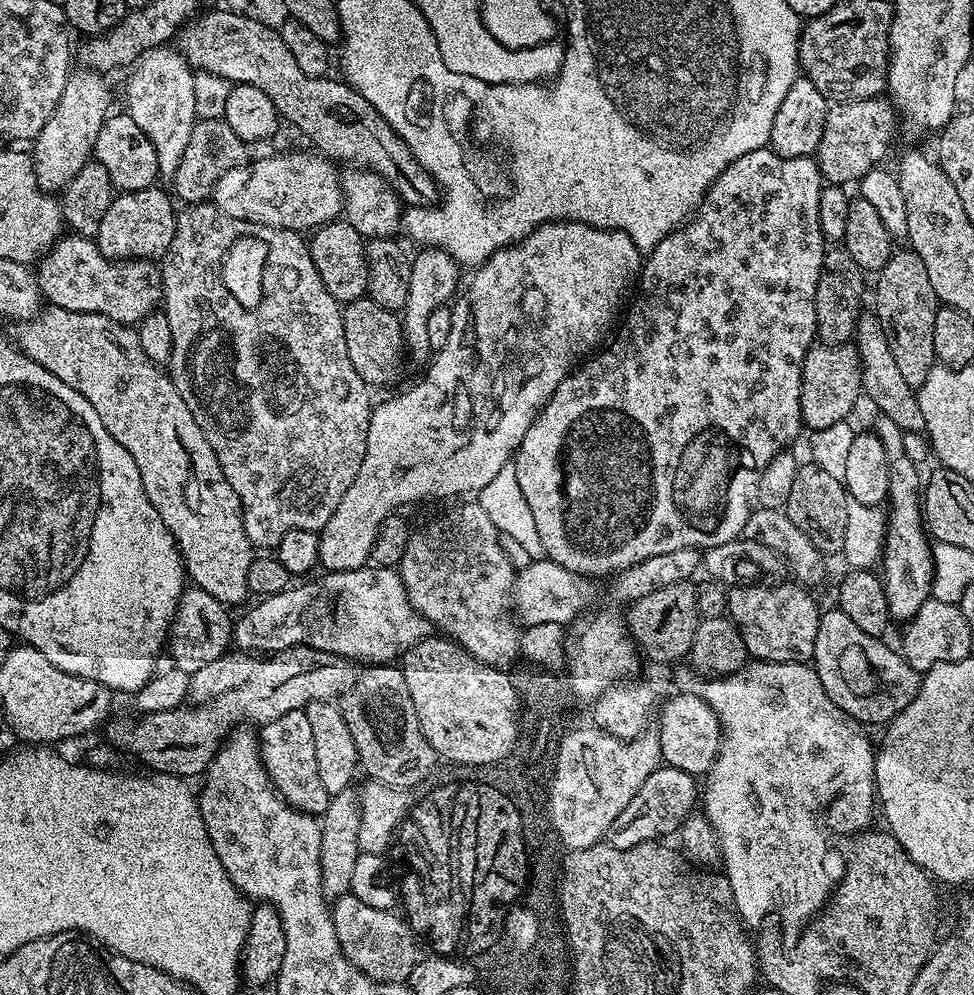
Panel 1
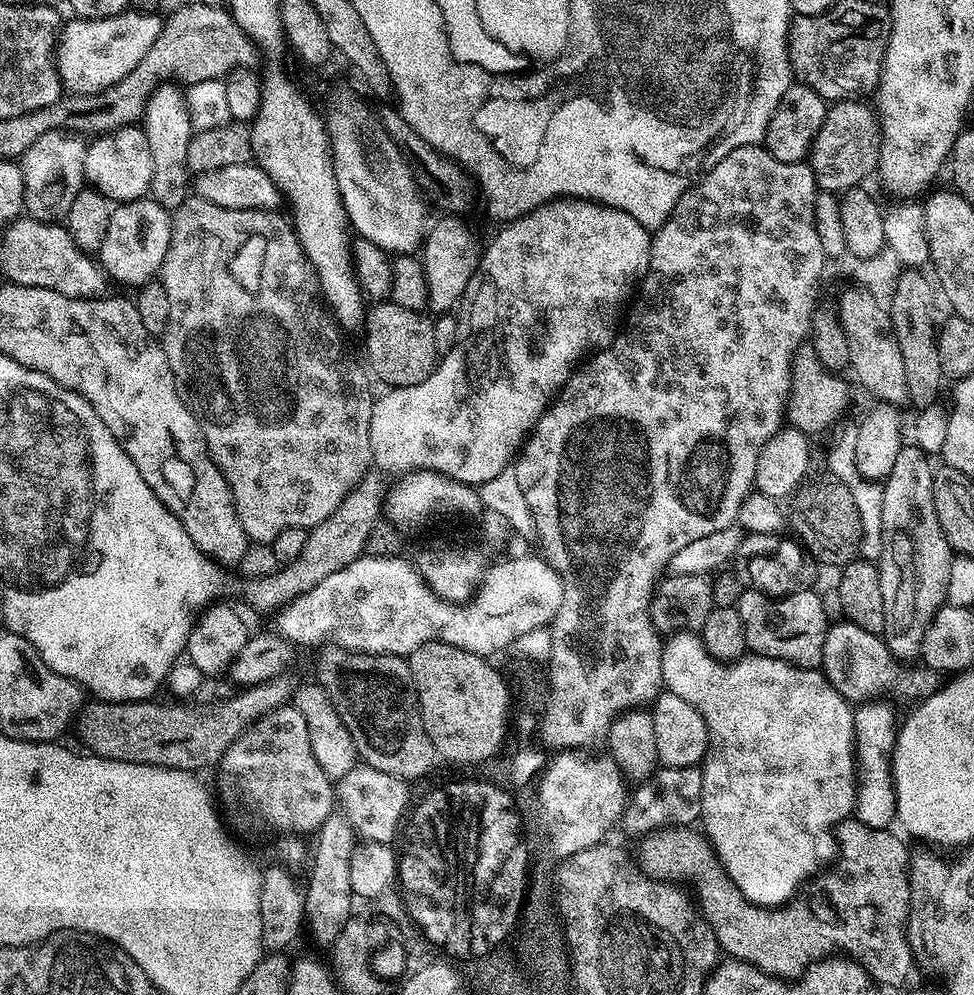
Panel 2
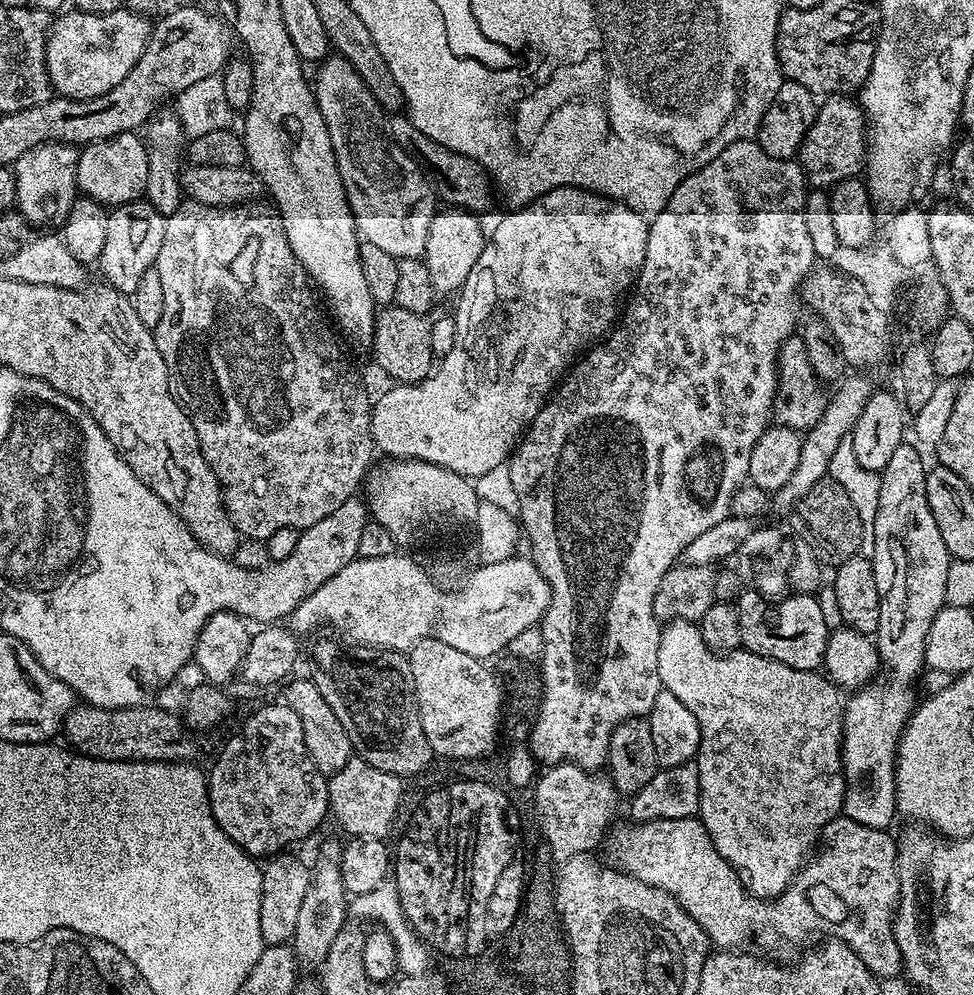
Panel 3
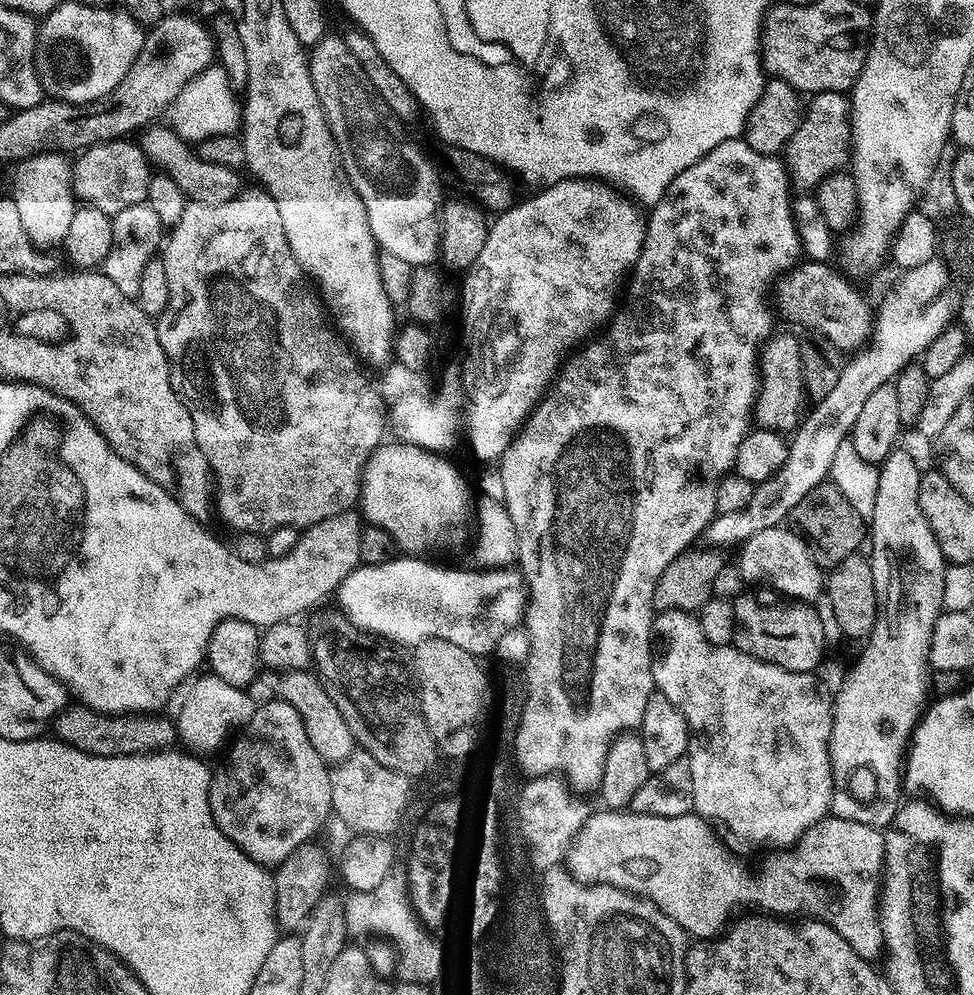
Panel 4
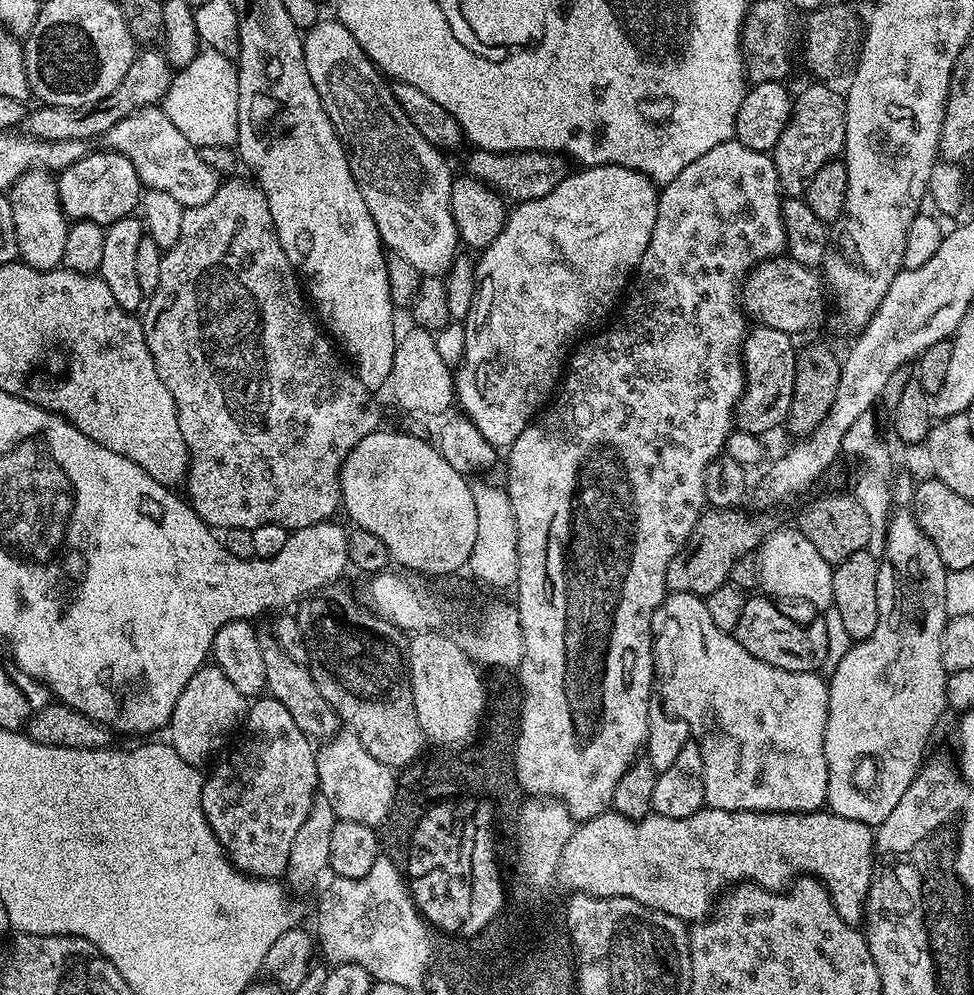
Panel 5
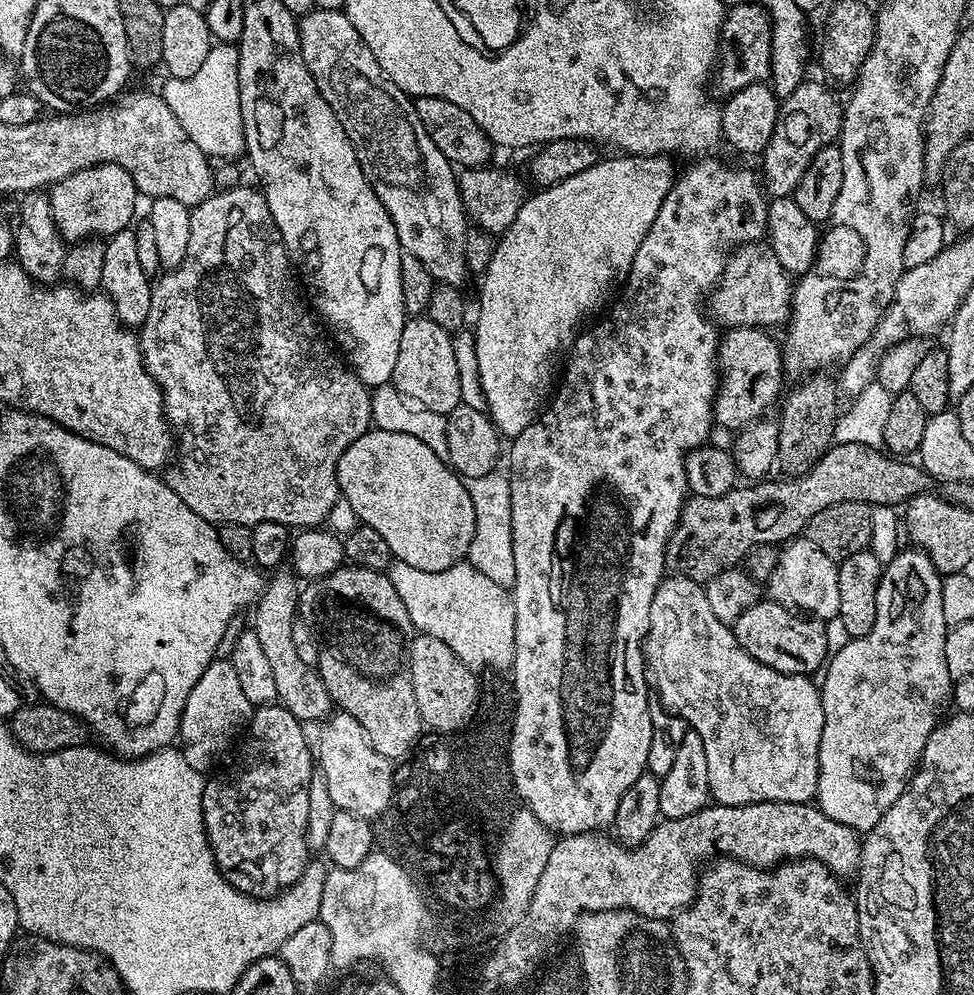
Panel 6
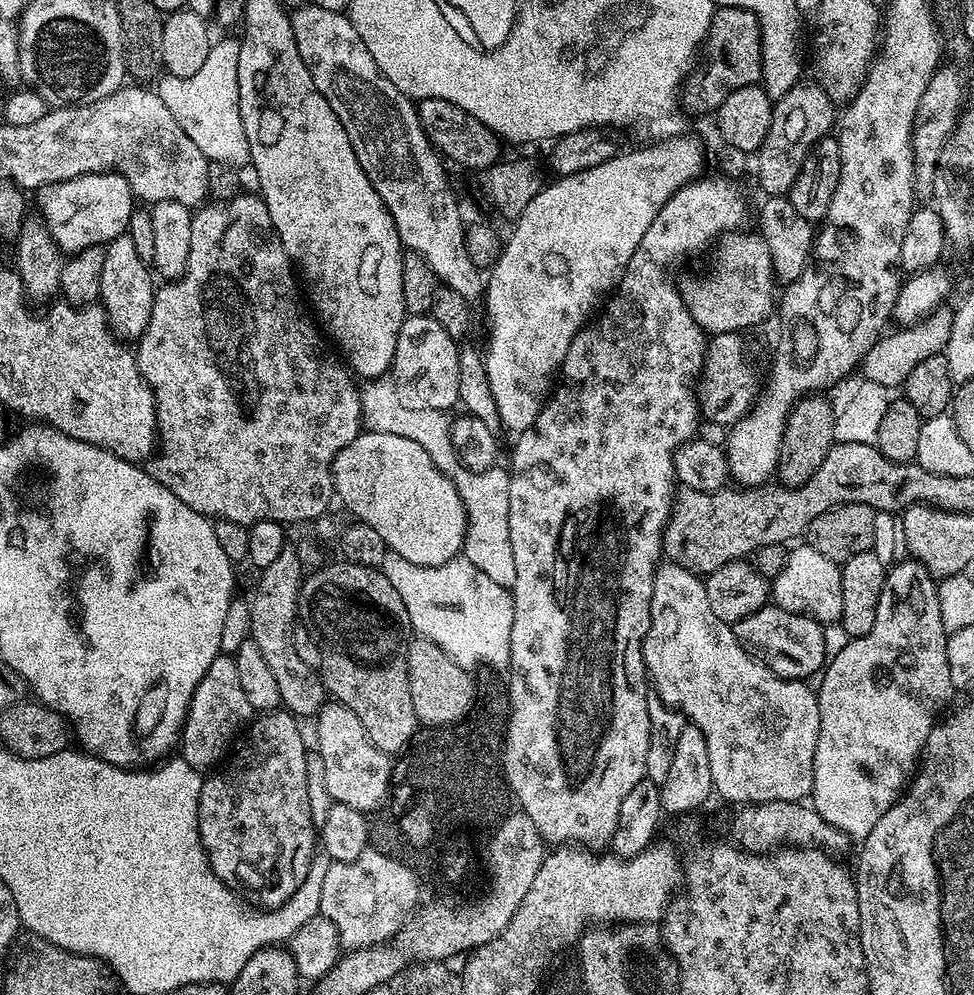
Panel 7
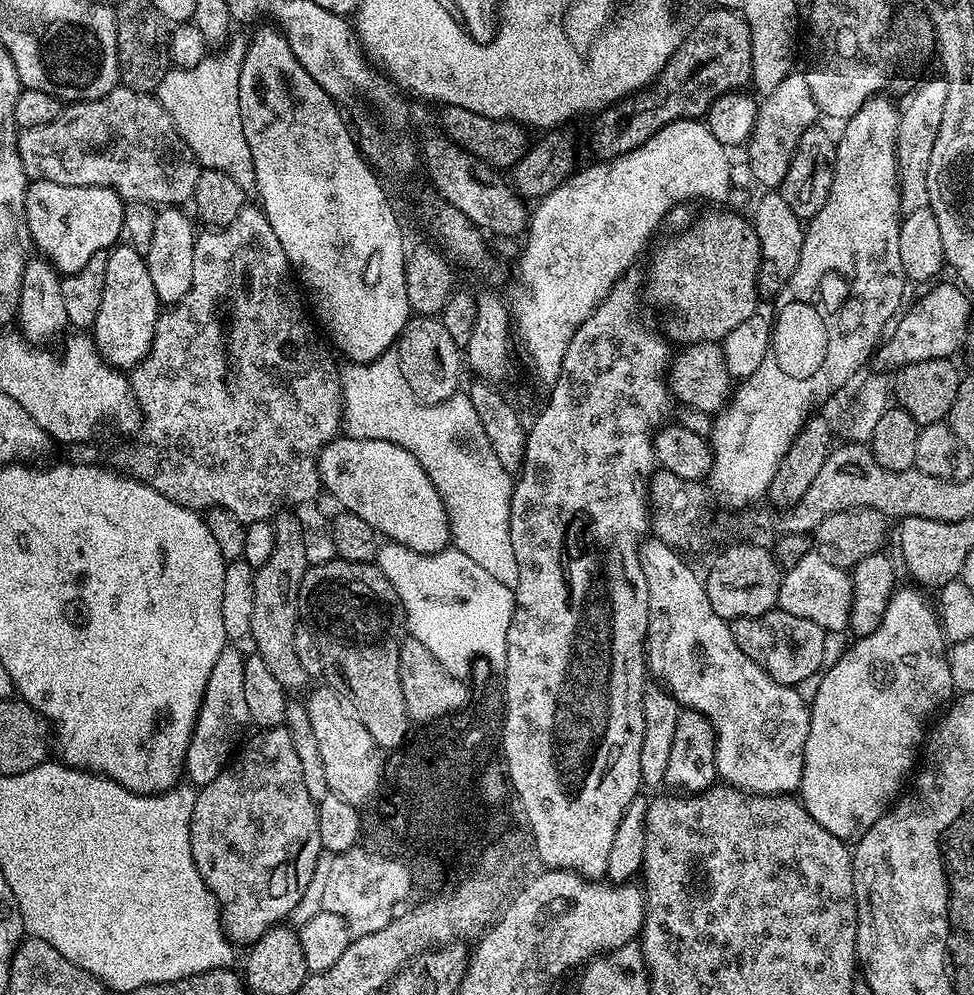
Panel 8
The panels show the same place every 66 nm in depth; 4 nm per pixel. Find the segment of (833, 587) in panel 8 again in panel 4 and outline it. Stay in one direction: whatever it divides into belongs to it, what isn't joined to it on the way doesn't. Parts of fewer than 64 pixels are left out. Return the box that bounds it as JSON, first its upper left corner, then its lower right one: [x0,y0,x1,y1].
[740,526,826,602]

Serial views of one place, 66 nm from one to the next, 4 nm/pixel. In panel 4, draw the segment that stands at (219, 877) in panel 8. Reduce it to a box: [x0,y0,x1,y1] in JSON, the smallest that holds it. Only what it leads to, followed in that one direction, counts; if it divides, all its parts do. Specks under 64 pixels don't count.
[208,698,332,866]

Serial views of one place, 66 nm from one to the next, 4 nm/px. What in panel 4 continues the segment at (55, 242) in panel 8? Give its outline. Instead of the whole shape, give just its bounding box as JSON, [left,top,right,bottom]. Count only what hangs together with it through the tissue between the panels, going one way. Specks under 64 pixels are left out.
[72,138,150,217]

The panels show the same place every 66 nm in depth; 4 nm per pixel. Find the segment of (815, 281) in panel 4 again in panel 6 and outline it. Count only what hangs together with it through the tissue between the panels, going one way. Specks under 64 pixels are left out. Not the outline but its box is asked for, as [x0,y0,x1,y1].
[710,242,793,330]

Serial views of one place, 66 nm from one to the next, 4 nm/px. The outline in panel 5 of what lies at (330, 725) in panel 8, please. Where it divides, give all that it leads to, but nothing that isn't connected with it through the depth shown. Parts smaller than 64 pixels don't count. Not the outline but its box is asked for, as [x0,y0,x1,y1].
[316,730,397,828]

